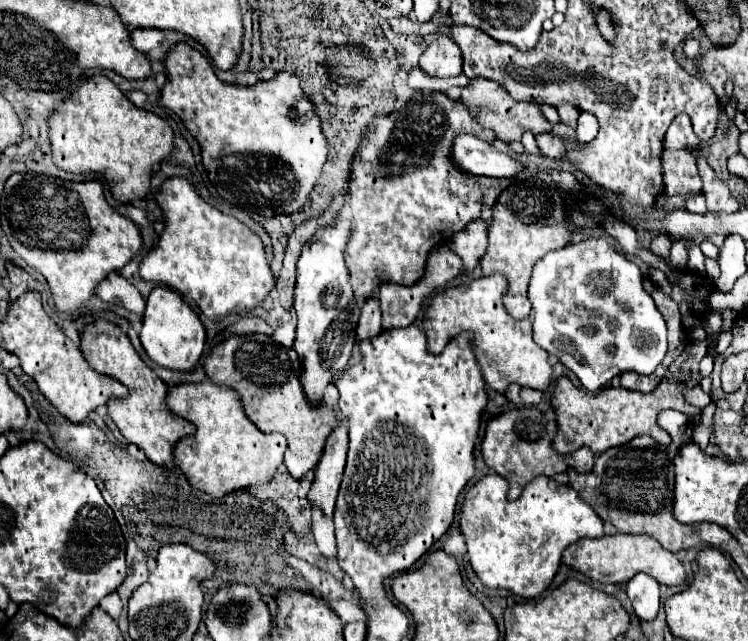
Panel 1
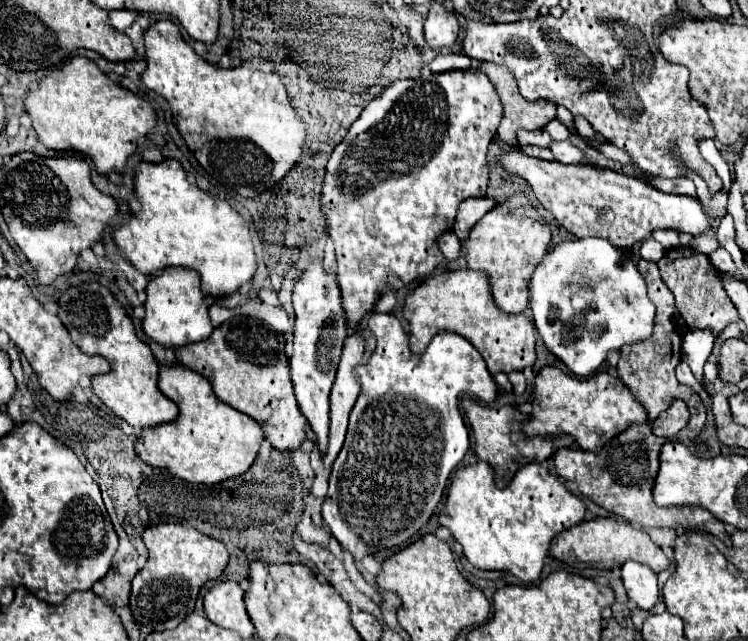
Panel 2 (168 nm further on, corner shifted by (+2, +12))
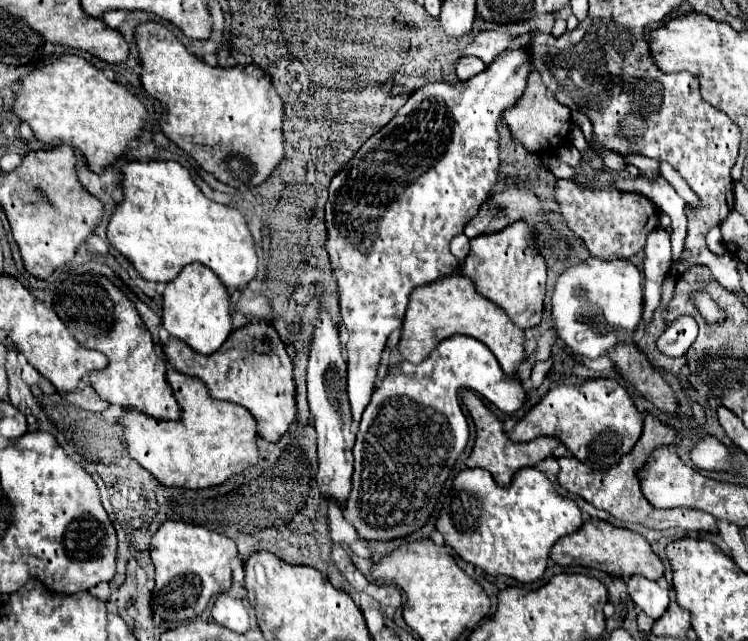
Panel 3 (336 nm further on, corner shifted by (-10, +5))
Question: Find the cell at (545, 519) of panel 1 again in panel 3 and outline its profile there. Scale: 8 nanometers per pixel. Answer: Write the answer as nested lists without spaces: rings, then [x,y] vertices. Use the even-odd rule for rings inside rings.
[[[534,467],[520,469],[518,475],[514,475],[510,487],[498,487],[486,469],[464,469],[452,481],[450,505],[442,509],[440,517],[436,519],[436,529],[442,533],[444,543],[452,547],[462,561],[472,563],[490,575],[506,575],[520,583],[530,583],[542,577],[552,545],[560,537],[574,533],[580,523],[582,511],[578,505],[572,499],[560,497],[544,473]]]

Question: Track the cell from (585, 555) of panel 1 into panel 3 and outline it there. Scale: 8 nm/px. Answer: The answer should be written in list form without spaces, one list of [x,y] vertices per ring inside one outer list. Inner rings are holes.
[[[586,519],[582,527],[576,533],[570,533],[566,537],[560,537],[554,547],[550,549],[550,559],[560,567],[570,565],[582,565],[590,569],[600,569],[604,573],[616,575],[616,577],[632,577],[632,575],[644,575],[646,579],[660,579],[664,575],[664,565],[660,557],[652,551],[650,543],[630,529],[616,527],[608,521],[600,519]]]

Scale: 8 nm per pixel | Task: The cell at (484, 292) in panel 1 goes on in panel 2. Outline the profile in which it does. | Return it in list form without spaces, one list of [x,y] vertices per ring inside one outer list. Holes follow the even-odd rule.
[[[454,270],[428,276],[404,302],[404,318],[410,324],[410,350],[424,352],[440,332],[464,336],[484,358],[490,374],[532,368],[536,362],[536,332],[532,318],[502,312],[490,292],[490,280],[480,270]]]

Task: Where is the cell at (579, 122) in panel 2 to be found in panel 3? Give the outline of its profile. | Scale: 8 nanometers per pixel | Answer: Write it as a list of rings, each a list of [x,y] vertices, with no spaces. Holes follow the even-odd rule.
[[[628,155],[626,163],[636,165],[640,169],[640,173],[648,179],[648,181],[656,181],[660,177],[660,163],[648,157],[640,157],[640,155]]]

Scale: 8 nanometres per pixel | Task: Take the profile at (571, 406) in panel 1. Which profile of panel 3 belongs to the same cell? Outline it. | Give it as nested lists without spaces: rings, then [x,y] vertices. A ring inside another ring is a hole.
[[[588,379],[580,385],[554,385],[546,397],[528,411],[506,435],[512,441],[532,441],[540,435],[560,439],[570,453],[594,471],[610,469],[632,451],[642,433],[642,415],[630,395],[614,379]]]

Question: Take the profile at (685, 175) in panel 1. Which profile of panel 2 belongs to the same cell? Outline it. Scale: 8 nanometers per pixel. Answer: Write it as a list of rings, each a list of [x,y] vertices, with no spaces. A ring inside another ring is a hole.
[[[684,170],[684,176],[692,178],[696,186],[696,194],[700,198],[704,210],[706,210],[706,212],[716,220],[716,224],[718,224],[718,221],[724,218],[724,214],[727,214],[728,194],[722,191],[712,194],[712,192],[708,190],[706,182],[700,178],[698,174],[694,174],[692,170]]]

